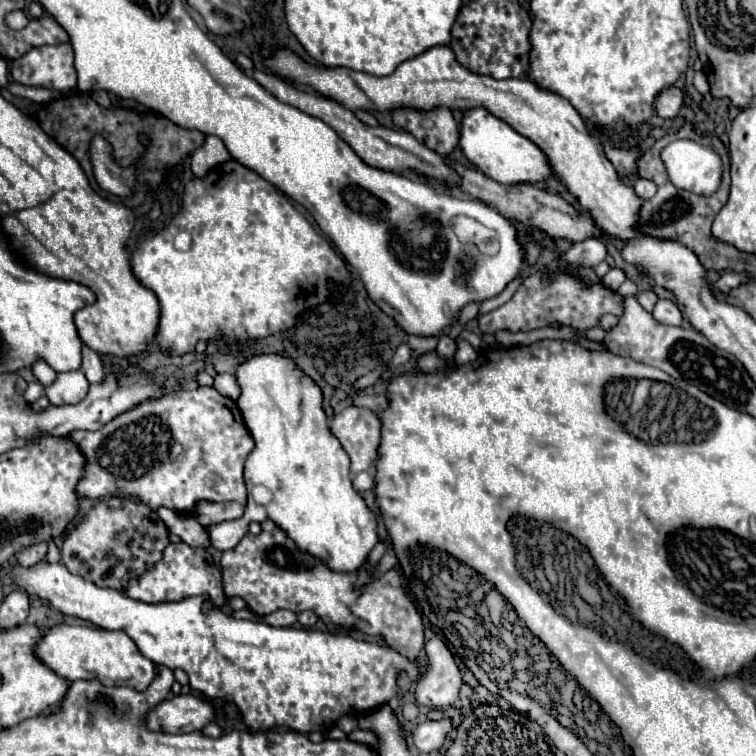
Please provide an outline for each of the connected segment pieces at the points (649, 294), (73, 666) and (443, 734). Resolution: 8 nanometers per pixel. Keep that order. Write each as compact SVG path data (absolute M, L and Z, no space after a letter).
M646 289L646 291L640 291L640 293L638 293L638 301L640 301L640 305L642 305L644 309L652 311L654 305L656 305L656 301L658 301L658 297L656 297L656 293L654 293L652 289Z
M60 623L42 633L34 647L34 655L48 669L68 681L100 679L104 685L132 687L136 691L144 691L156 675L156 665L140 655L134 641L124 631L106 631L98 627Z
M442 717L442 719L432 719L432 721L422 721L416 725L416 729L412 731L414 737L414 745L422 751L422 753L430 753L430 751L438 751L446 737L454 731L452 719L450 717Z

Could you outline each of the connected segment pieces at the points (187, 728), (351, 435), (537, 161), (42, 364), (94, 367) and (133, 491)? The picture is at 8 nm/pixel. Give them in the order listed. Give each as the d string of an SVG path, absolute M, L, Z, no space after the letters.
M178 695L158 703L152 711L148 711L144 723L148 731L190 733L208 725L214 715L216 709L210 701L200 701L194 695Z
M346 407L330 421L328 427L348 453L352 461L350 471L354 475L372 469L380 443L380 419L374 411Z
M484 107L464 111L460 121L460 149L474 167L498 183L532 183L552 175L548 173L548 161L544 161L544 153L540 153L532 141L516 133L508 123L494 117Z
M38 359L38 361L32 363L32 373L34 373L34 377L36 377L42 385L50 385L50 383L56 379L56 371L54 371L46 361L42 361L42 359Z
M82 343L82 371L90 383L100 381L100 377L104 377L104 365L100 355L84 343Z
M214 387L184 389L164 395L156 401L146 401L144 405L138 405L136 409L114 417L98 431L72 431L66 437L72 439L86 457L84 477L76 485L78 497L138 497L152 511L168 507L180 515L194 513L200 501L236 501L246 505L244 463L254 449L254 439L244 425L238 405L230 397L220 395Z

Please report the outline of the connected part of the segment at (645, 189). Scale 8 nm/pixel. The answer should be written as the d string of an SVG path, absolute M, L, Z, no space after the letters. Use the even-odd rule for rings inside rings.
M638 179L638 181L634 183L634 189L636 189L636 193L638 193L642 199L650 199L650 197L654 197L654 193L656 193L656 185L654 185L652 181L648 181L648 179Z

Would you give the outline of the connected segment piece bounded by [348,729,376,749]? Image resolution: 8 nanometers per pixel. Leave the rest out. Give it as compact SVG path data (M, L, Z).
M356 729L356 731L352 731L352 733L348 735L348 739L352 739L352 741L360 741L360 743L370 745L370 747L374 747L374 749L376 749L376 735L374 735L372 731Z

